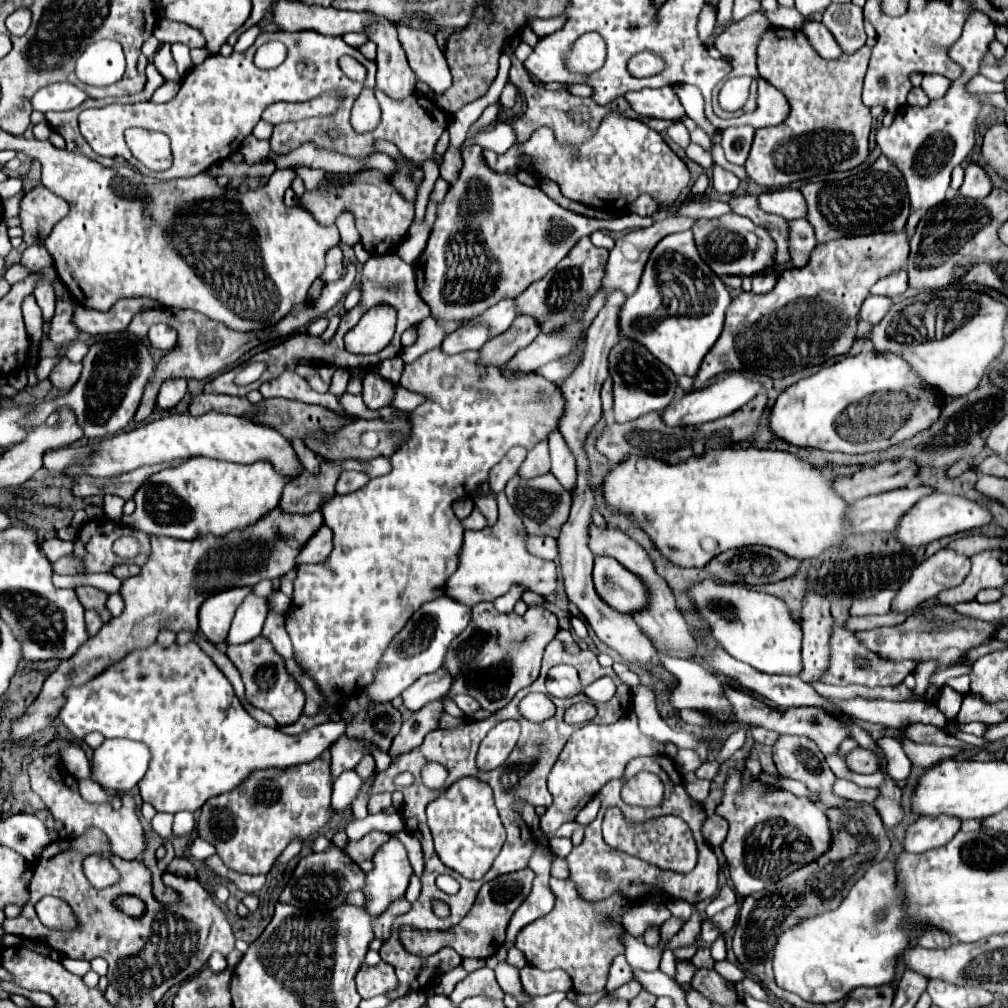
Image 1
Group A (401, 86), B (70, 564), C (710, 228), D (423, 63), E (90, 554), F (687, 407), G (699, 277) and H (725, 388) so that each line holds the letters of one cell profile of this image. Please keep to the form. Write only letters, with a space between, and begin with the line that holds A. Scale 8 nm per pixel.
A
B
C
D
E
F H
G

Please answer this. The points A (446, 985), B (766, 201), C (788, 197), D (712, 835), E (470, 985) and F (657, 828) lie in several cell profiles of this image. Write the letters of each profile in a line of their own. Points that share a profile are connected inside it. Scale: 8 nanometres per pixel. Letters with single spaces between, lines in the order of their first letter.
A
B C
D
E
F

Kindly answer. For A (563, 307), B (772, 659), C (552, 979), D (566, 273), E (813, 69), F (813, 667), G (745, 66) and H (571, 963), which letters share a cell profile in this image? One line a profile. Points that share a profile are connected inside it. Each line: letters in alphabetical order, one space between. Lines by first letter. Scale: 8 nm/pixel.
A D
B
C
E
F
G
H

